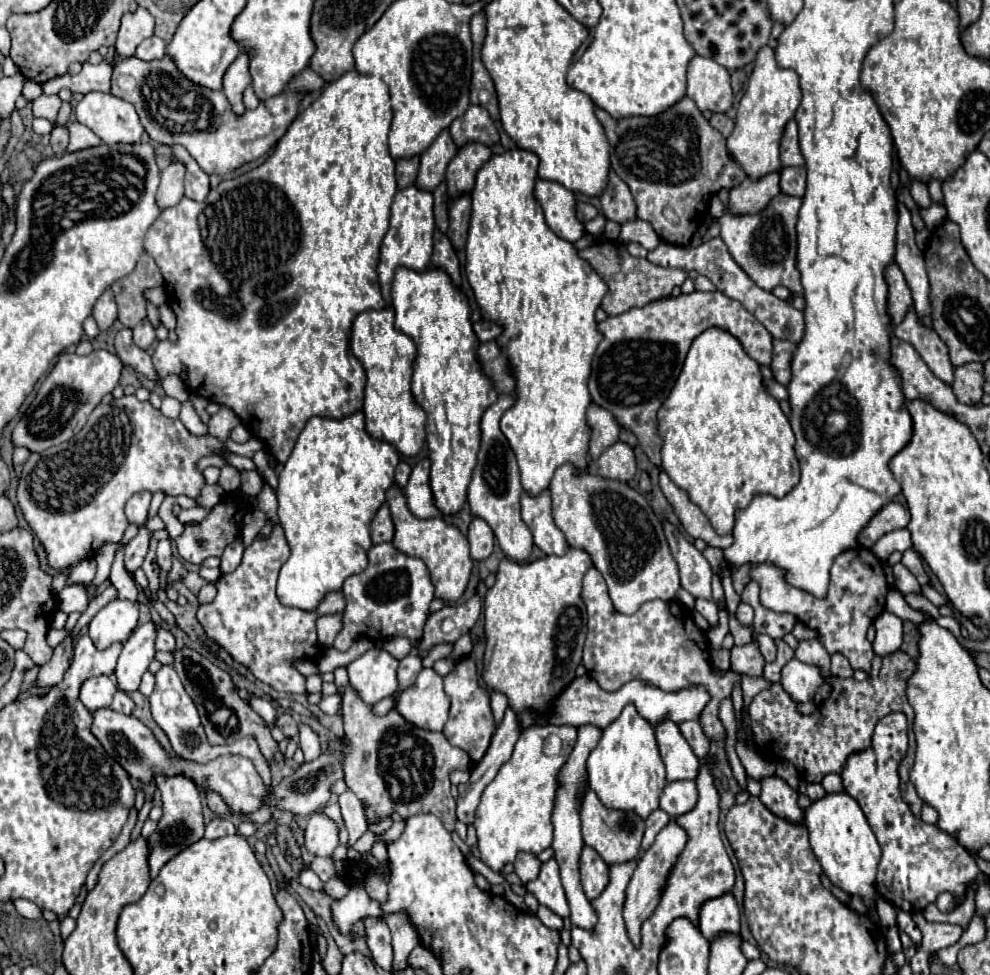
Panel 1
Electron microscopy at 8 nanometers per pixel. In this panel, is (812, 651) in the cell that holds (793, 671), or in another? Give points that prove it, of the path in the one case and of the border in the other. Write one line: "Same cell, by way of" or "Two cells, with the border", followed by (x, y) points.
Two cells, with the border (795, 658), (797, 658), (801, 663), (806, 663), (807, 665), (819, 667), (821, 673), (823, 674), (823, 677), (830, 679)

